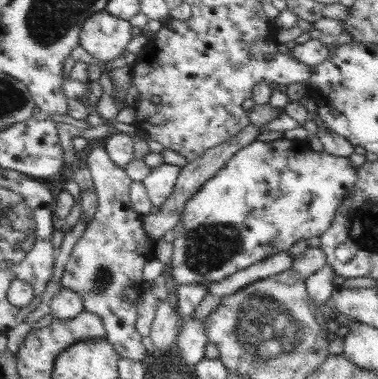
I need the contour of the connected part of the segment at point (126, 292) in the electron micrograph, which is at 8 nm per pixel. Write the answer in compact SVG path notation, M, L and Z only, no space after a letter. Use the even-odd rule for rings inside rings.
M89 141L85 159L92 172L99 204L95 218L86 226L69 256L60 284L78 292L87 311L98 314L107 329L107 340L121 357L145 361L148 350L141 334L137 332L137 300L149 289L143 268L155 258L155 240L143 228L143 217L135 212L131 194L133 179L108 153L101 142Z

